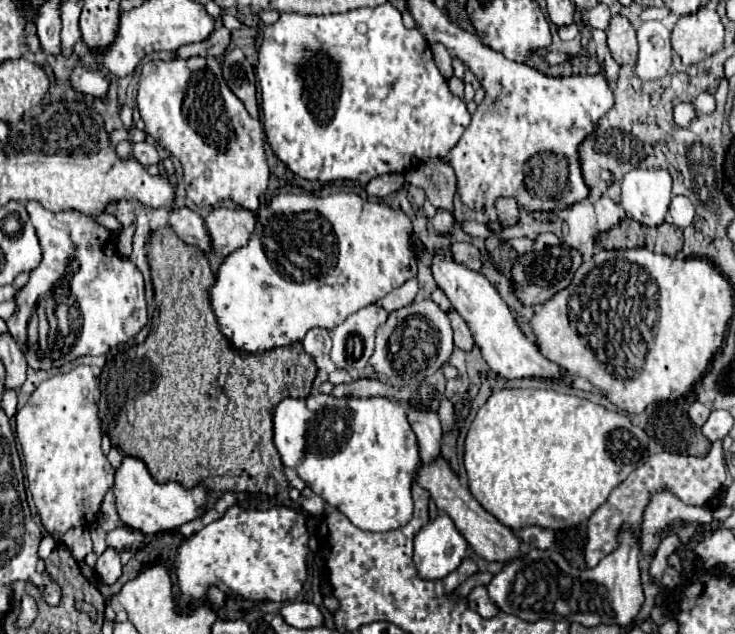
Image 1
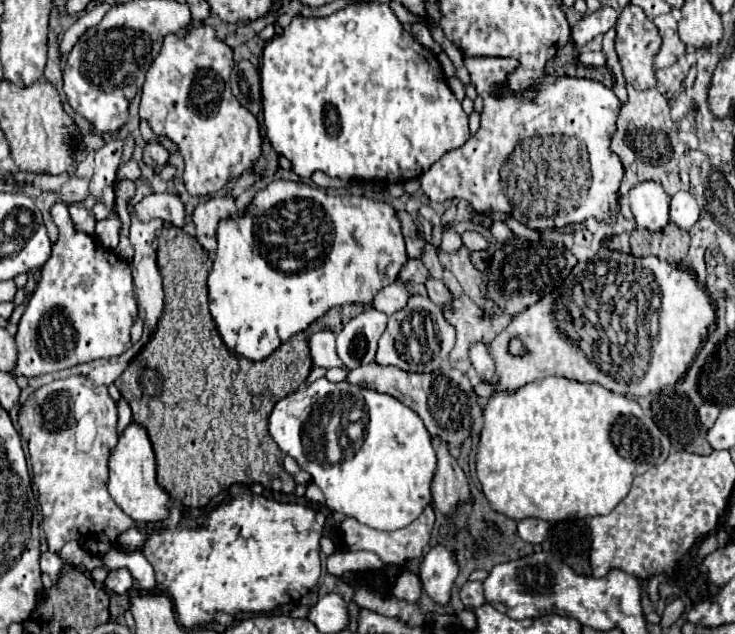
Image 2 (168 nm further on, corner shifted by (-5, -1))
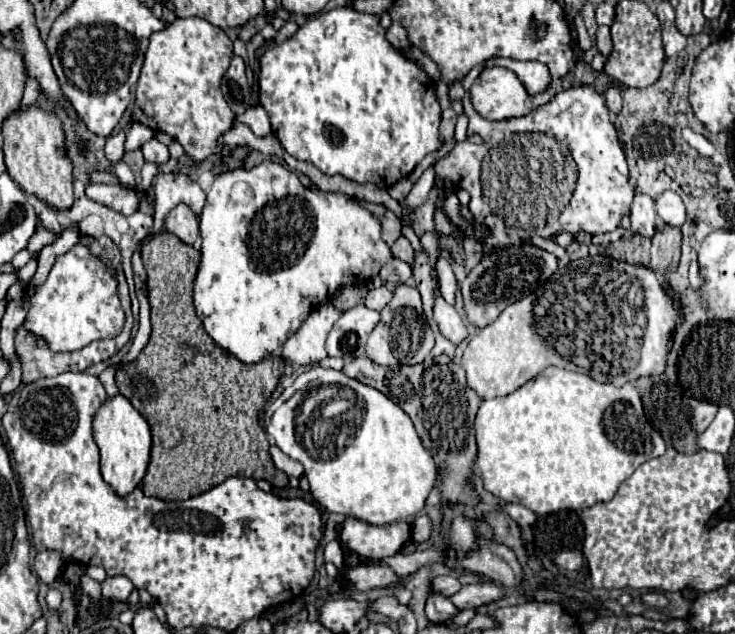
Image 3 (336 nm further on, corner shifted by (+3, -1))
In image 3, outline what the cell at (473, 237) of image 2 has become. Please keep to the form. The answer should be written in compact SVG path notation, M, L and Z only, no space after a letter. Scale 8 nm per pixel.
M436 207L436 211L434 211L434 227L442 235L450 235L452 233L452 223L450 223L450 219L444 213L442 207Z

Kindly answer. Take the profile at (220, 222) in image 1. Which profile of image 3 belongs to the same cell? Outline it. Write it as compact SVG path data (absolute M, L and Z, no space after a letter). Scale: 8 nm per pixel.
M178 205L164 219L164 229L180 237L184 243L192 245L198 237L198 219L190 209L186 209L186 205Z

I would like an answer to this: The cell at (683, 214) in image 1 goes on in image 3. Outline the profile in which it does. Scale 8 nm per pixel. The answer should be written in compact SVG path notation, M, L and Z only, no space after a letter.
M664 191L656 199L656 213L664 223L668 223L672 227L682 227L682 223L686 219L684 203L682 203L680 195L676 195L674 191Z

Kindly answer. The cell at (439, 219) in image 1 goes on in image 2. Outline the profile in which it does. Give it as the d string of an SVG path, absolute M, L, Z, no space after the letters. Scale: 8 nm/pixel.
M444 227L440 249L444 249L446 253L452 253L452 251L456 251L458 247L462 247L462 239L460 239L460 235L456 233L456 229L452 229L452 227Z

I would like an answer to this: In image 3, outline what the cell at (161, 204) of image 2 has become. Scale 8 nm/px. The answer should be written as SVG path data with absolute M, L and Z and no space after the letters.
M88 183L86 185L86 197L92 201L98 201L122 215L130 215L138 209L140 199L134 191L120 187L120 185L104 185L104 183Z

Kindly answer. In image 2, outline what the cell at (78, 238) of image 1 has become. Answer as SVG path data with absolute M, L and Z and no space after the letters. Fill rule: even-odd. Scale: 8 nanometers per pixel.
M56 203L50 209L50 215L58 227L58 239L56 243L52 243L52 257L42 267L42 277L36 285L36 291L28 299L16 333L18 361L14 367L14 375L24 377L54 373L78 363L122 355L132 347L130 329L134 319L138 317L130 265L118 258L112 250L100 247L92 235L74 229L74 221L64 203ZM52 309L62 309L74 331L78 333L74 351L62 357L56 357L54 353L42 353L38 345L40 319Z

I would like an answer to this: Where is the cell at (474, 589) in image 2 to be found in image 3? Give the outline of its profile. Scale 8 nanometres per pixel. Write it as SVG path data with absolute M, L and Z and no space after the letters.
M442 575L442 577L434 577L430 579L430 589L434 589L434 593L442 593L446 597L454 595L456 591L460 591L460 581L452 575Z

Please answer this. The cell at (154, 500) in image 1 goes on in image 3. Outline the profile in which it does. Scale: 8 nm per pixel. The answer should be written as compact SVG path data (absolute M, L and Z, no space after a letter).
M120 393L116 397L108 397L98 413L94 415L94 423L92 423L92 431L94 431L94 441L100 449L100 469L102 469L102 477L104 481L118 493L118 495L128 495L130 491L134 491L134 487L140 485L148 461L150 461L150 447L152 447L152 437L150 437L150 425L146 423L146 419L130 405L130 401L126 401L126 397L122 397Z

